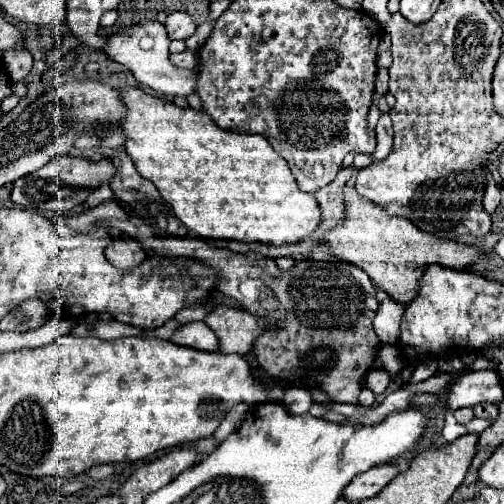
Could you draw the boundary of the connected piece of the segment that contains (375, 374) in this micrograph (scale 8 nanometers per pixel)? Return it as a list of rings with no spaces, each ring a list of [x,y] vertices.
[[[380,369],[380,371],[370,371],[370,373],[366,375],[366,387],[368,387],[374,395],[382,395],[382,393],[388,389],[390,381],[392,381],[392,377],[390,377],[384,369]]]

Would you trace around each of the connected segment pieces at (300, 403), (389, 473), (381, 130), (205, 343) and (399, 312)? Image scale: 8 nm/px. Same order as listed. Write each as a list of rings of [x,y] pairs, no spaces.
[[[290,387],[290,389],[286,389],[282,403],[290,413],[302,415],[302,413],[308,413],[308,409],[312,405],[312,397],[304,387]]]
[[[378,465],[350,481],[346,489],[342,491],[342,497],[350,503],[360,503],[362,499],[374,497],[378,491],[382,491],[396,475],[400,473],[400,467],[394,465]]]
[[[381,114],[376,125],[376,149],[372,153],[372,161],[382,161],[390,155],[393,148],[393,128],[389,114]]]
[[[198,321],[198,323],[188,323],[188,325],[182,325],[170,339],[172,343],[176,345],[182,345],[182,347],[194,347],[198,351],[208,351],[208,353],[216,353],[218,351],[218,337],[214,335],[214,331]]]
[[[394,299],[380,303],[380,309],[374,319],[374,329],[380,339],[380,345],[398,345],[400,343],[400,319],[404,315],[404,305]]]

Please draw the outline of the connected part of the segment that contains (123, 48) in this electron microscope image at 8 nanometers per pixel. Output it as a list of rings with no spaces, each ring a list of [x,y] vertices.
[[[142,21],[134,27],[122,29],[114,35],[108,37],[106,41],[106,49],[102,49],[102,53],[110,59],[116,61],[120,65],[126,67],[126,71],[130,71],[138,83],[154,89],[156,93],[164,93],[164,95],[190,95],[196,91],[196,71],[190,69],[180,69],[176,65],[172,65],[170,59],[170,51],[168,51],[170,39],[166,33],[166,27],[158,21]]]

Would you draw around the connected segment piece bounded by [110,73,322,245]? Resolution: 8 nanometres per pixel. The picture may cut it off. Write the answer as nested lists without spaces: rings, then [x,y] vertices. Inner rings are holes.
[[[110,75],[110,81],[118,85],[128,107],[122,129],[126,133],[126,153],[132,157],[138,173],[152,181],[160,195],[172,205],[174,215],[198,237],[216,241],[240,241],[240,243],[264,243],[284,245],[310,239],[314,229],[322,221],[322,211],[314,195],[302,193],[284,157],[274,153],[272,145],[262,135],[224,131],[206,113],[194,109],[180,109],[174,103],[162,101],[142,89],[126,85],[126,75]]]

